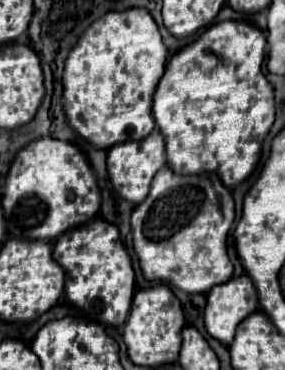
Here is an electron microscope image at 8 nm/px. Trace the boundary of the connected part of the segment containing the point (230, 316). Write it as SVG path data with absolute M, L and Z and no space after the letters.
M248 275L234 277L208 291L204 325L210 337L230 345L238 323L258 309L258 293Z

